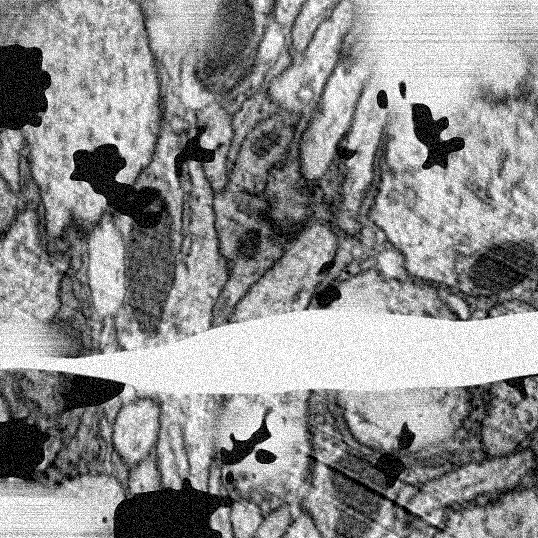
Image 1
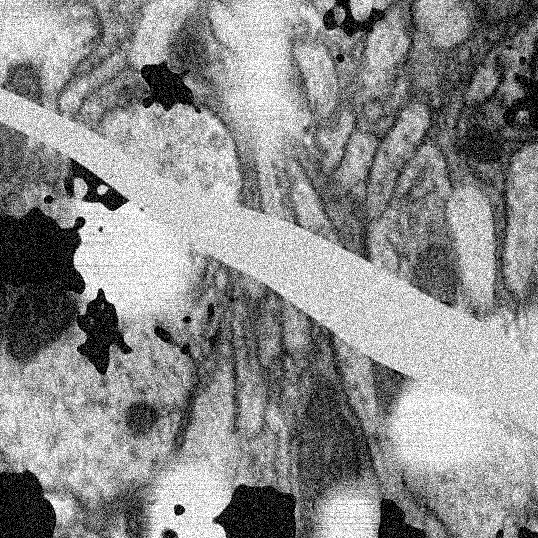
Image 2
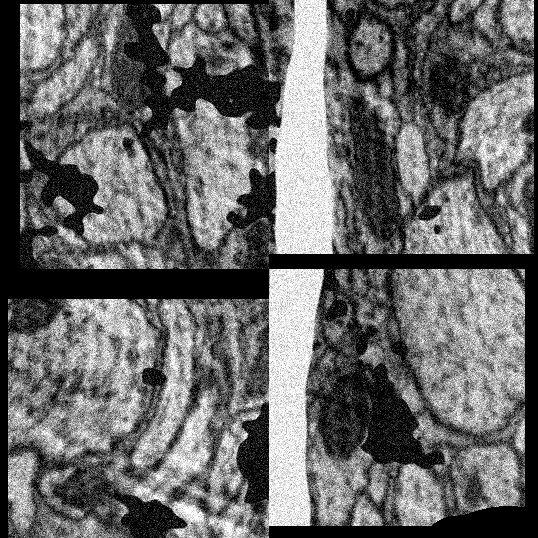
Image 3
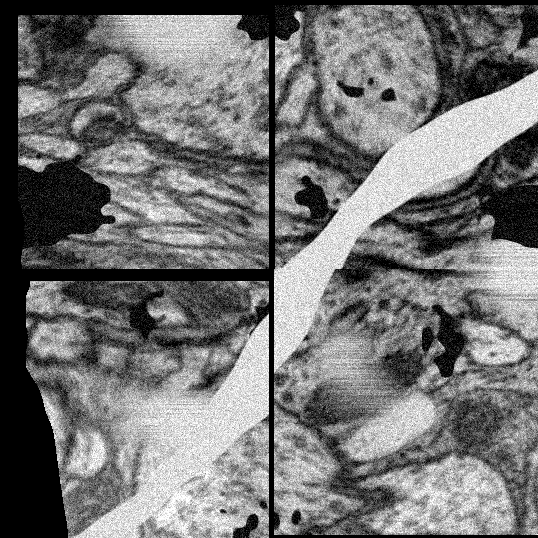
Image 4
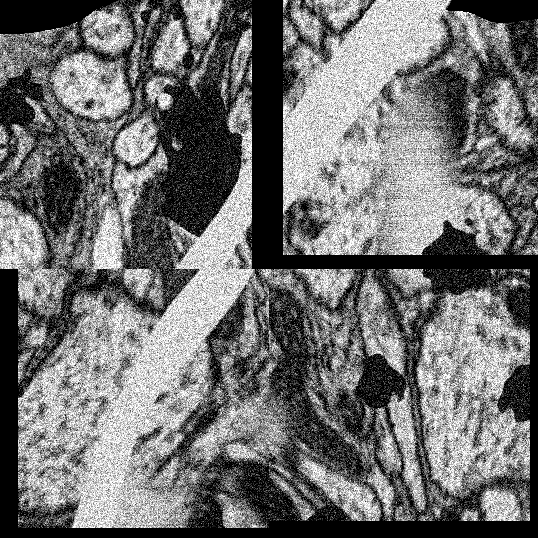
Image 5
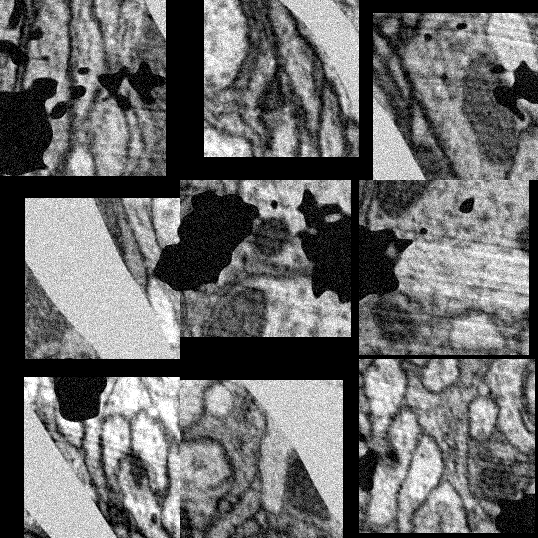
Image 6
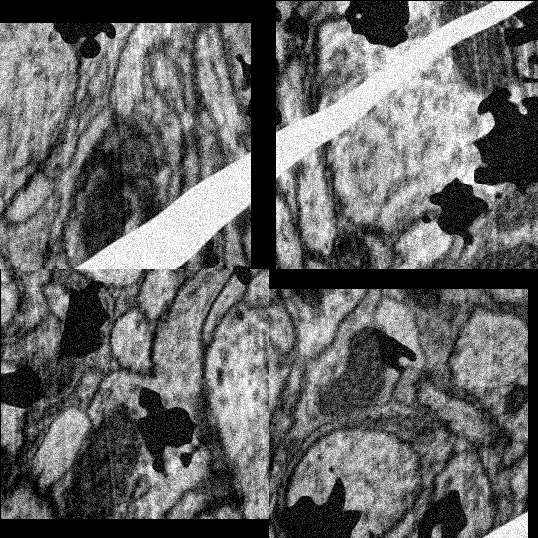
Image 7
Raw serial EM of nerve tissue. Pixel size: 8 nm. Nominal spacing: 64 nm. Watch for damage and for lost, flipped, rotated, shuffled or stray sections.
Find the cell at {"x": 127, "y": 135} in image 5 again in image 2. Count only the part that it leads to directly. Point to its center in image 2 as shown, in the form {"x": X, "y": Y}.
{"x": 399, "y": 145}

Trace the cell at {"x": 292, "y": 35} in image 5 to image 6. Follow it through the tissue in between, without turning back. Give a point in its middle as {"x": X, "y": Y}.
{"x": 149, "y": 444}

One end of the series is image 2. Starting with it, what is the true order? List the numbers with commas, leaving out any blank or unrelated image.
2, 6, 4, 7, 1, 3, 5

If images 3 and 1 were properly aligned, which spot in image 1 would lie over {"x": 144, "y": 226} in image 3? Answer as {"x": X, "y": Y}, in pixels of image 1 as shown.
{"x": 370, "y": 288}

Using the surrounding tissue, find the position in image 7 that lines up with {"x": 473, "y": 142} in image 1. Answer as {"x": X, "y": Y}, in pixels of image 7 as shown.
{"x": 417, "y": 171}

